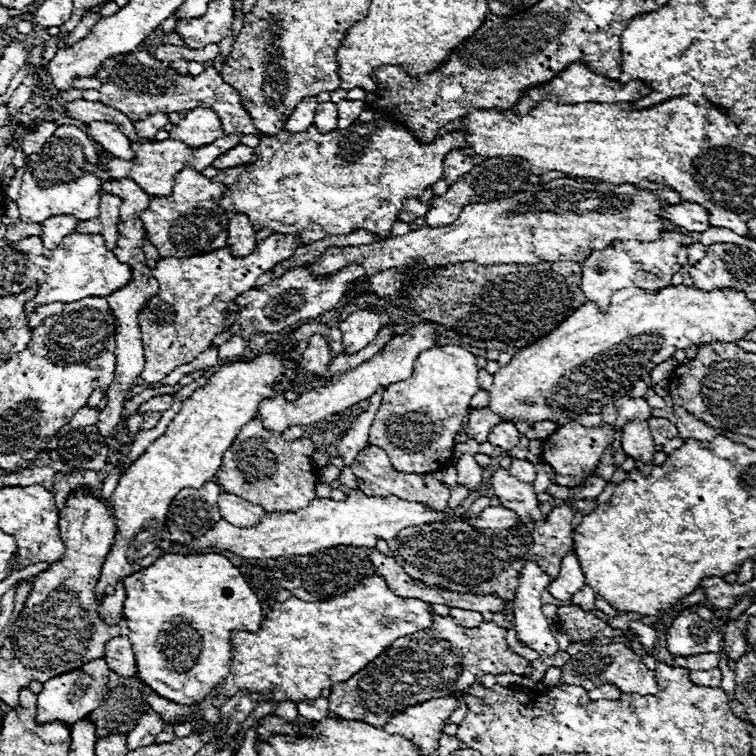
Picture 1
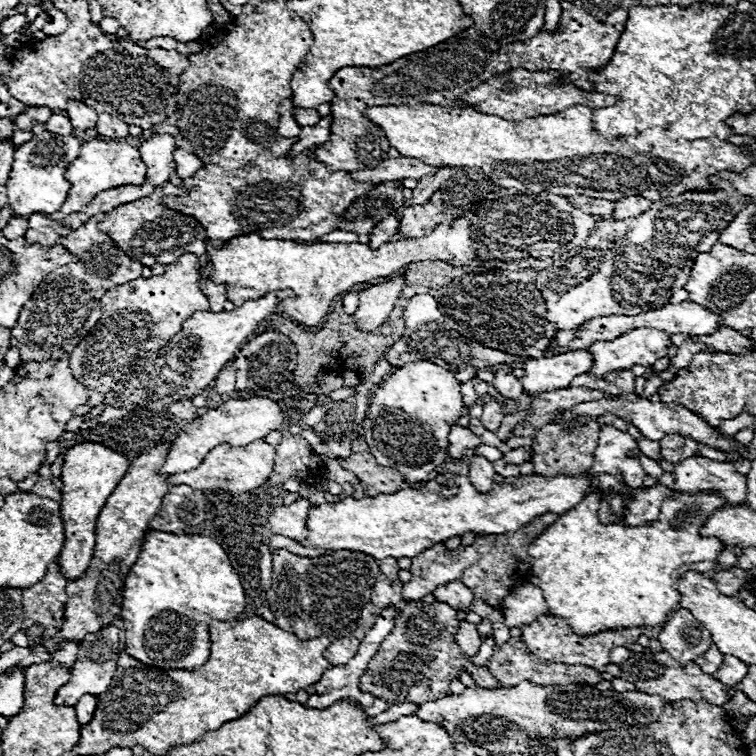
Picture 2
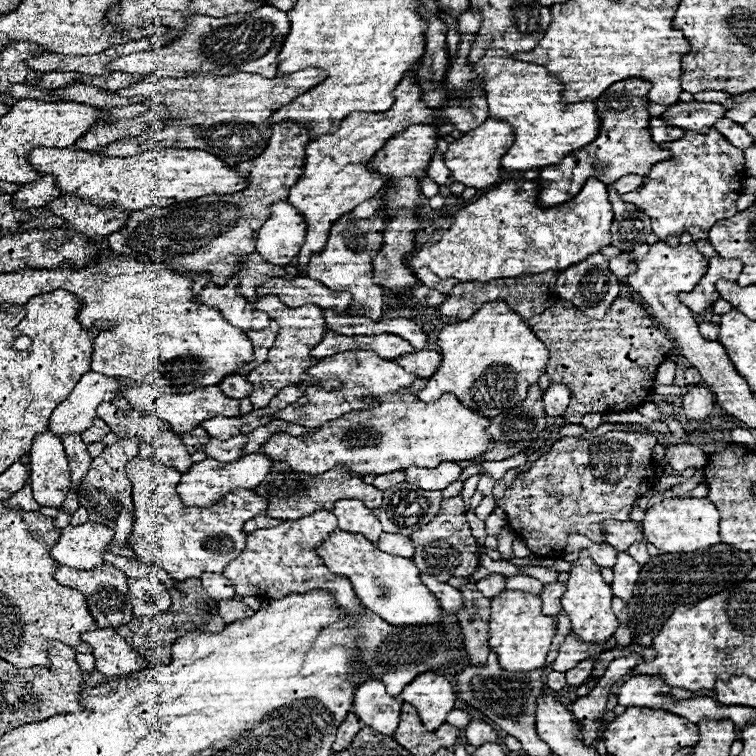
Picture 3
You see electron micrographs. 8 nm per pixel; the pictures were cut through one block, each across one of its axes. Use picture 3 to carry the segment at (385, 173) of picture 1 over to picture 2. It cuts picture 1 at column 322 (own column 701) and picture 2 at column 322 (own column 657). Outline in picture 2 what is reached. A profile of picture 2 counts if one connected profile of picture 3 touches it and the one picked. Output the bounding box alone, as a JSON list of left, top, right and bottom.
[162,136,374,240]

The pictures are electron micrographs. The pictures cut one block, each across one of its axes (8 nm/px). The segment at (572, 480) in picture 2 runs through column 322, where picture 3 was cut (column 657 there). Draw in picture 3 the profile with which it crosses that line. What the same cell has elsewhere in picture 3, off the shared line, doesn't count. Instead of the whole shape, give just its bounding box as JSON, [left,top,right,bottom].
[642,498,720,554]

